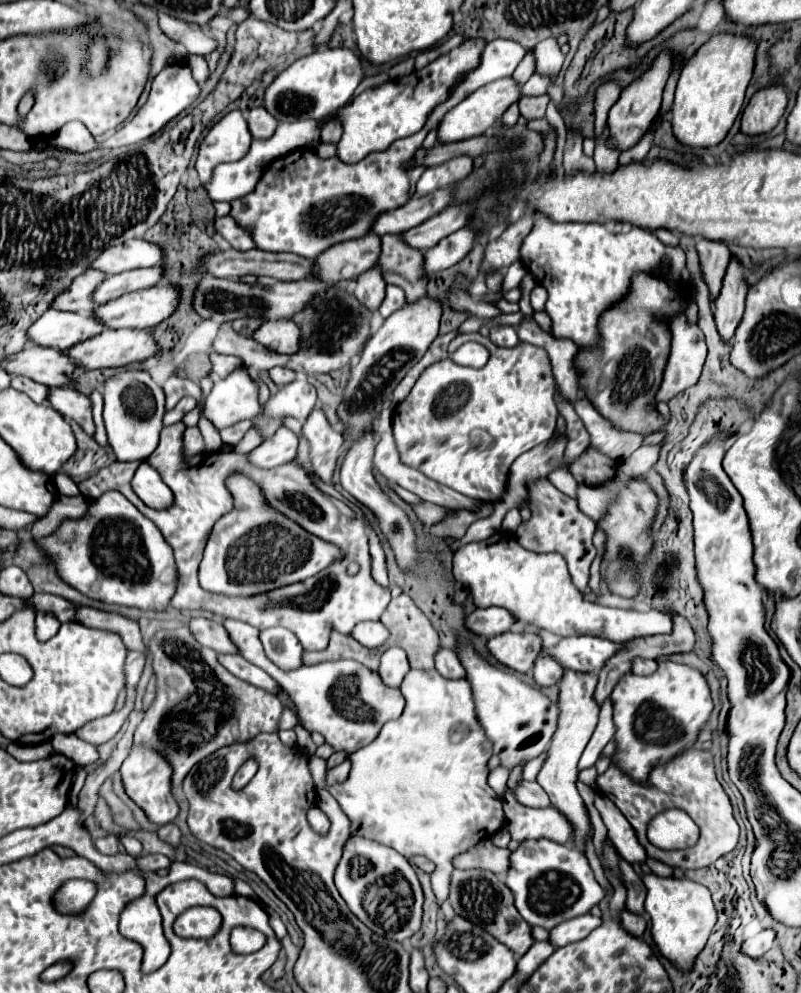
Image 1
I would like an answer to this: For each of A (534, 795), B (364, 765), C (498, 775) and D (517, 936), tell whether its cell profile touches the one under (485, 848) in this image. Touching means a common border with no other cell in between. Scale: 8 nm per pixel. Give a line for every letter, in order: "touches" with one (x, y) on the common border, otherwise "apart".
A: apart
B: touches (466, 851)
C: apart
D: touches (481, 869)

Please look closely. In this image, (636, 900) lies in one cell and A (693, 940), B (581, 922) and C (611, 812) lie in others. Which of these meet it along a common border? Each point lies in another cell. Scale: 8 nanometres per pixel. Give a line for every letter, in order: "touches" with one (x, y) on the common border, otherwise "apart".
A: touches (646, 895)
B: apart
C: touches (627, 861)

